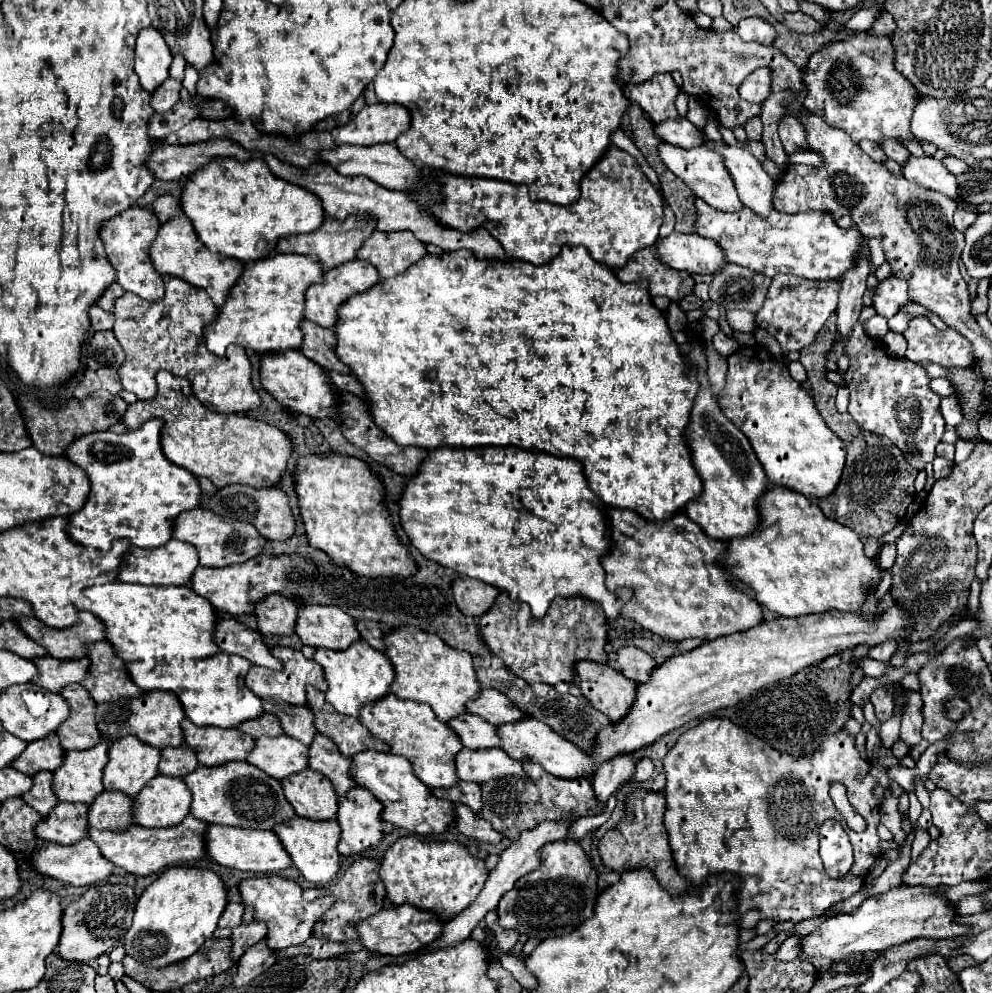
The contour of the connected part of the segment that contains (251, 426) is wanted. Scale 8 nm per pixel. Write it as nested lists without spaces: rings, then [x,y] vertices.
[[[161,371],[157,373],[157,397],[153,401],[137,401],[133,405],[129,405],[129,409],[125,411],[125,417],[121,417],[121,421],[131,429],[139,429],[139,425],[143,425],[149,419],[163,419],[165,427],[163,427],[163,435],[161,435],[161,445],[163,445],[163,453],[169,461],[177,463],[179,467],[191,471],[197,477],[207,477],[215,489],[223,489],[225,485],[249,485],[255,489],[269,489],[275,487],[287,469],[287,461],[293,455],[295,447],[293,441],[287,433],[283,433],[281,429],[265,423],[265,421],[257,421],[251,419],[247,415],[239,413],[215,413],[209,411],[195,395],[191,389],[191,383],[185,381],[185,377],[175,377],[169,371]]]

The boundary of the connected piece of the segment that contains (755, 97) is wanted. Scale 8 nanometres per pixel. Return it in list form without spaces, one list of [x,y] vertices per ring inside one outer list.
[[[761,67],[755,73],[751,73],[739,87],[739,95],[741,99],[755,103],[755,105],[763,105],[765,99],[771,95],[771,69]]]

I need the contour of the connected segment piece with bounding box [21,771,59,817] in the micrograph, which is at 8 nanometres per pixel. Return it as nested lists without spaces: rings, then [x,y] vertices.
[[[41,771],[33,777],[33,789],[25,795],[21,795],[21,799],[25,799],[25,803],[29,807],[33,807],[37,813],[41,813],[43,817],[49,815],[55,805],[59,803],[59,799],[55,797],[55,791],[53,791],[53,773],[51,771]]]

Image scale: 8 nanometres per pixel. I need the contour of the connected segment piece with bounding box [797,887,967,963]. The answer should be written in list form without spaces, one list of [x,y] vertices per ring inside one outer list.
[[[897,887],[891,891],[885,891],[881,895],[869,897],[863,901],[861,907],[857,907],[853,913],[843,913],[833,919],[827,919],[823,927],[807,937],[801,937],[801,951],[799,957],[801,961],[813,961],[813,957],[823,957],[831,963],[845,961],[853,953],[867,953],[867,951],[885,951],[895,945],[903,945],[913,939],[943,939],[945,935],[963,935],[967,927],[953,923],[955,917],[955,907],[949,907],[949,901],[943,897],[935,895],[935,889],[931,887]]]

